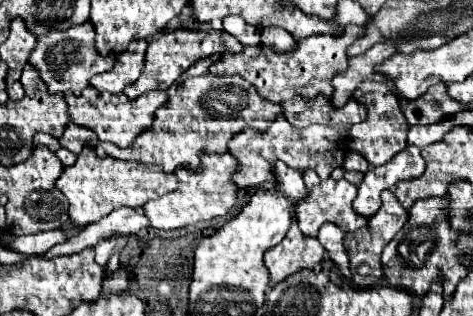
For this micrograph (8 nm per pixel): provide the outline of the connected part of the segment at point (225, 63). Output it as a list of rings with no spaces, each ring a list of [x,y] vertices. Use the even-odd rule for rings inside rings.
[[[346,25],[342,35],[310,35],[296,43],[296,49],[292,51],[274,51],[268,45],[248,45],[240,53],[224,51],[218,61],[212,63],[210,73],[224,73],[224,75],[242,75],[246,81],[250,81],[254,87],[258,87],[258,93],[266,97],[268,101],[282,103],[286,101],[286,95],[300,93],[306,97],[316,97],[322,93],[324,97],[332,97],[334,87],[332,79],[336,73],[344,73],[348,69],[348,47],[358,41],[364,35],[364,27],[360,25]]]

